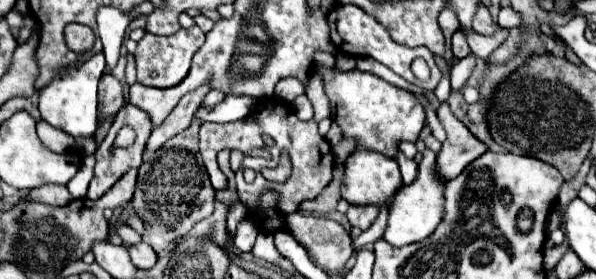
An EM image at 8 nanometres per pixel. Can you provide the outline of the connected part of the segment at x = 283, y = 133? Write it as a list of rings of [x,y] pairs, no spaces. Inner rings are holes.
[[[268,97],[268,99],[262,99],[258,105],[264,105],[260,107],[258,111],[254,111],[252,115],[240,119],[240,121],[234,121],[234,123],[226,123],[226,125],[204,125],[200,127],[200,155],[206,163],[206,171],[210,175],[210,181],[212,181],[212,187],[214,189],[224,189],[226,187],[226,177],[224,173],[218,169],[218,163],[216,163],[216,155],[220,149],[238,149],[242,153],[254,149],[254,147],[266,147],[264,141],[262,141],[262,135],[270,135],[274,139],[274,145],[268,147],[268,151],[272,153],[272,159],[262,159],[262,157],[248,157],[244,155],[242,159],[242,167],[252,167],[256,171],[256,181],[250,185],[250,183],[244,183],[242,179],[242,173],[236,173],[236,185],[238,185],[238,197],[240,201],[250,209],[254,211],[258,207],[258,199],[260,199],[260,193],[264,189],[276,189],[278,193],[282,193],[282,199],[280,199],[280,211],[284,215],[290,215],[290,213],[296,213],[300,209],[300,203],[302,201],[308,201],[308,199],[314,199],[332,179],[332,161],[334,161],[334,155],[330,151],[330,145],[324,137],[320,137],[318,133],[318,125],[314,119],[310,121],[300,121],[296,117],[296,113],[292,111],[290,103],[286,101],[280,101],[276,97]],[[282,151],[288,151],[290,153],[290,159],[292,159],[292,175],[286,183],[272,183],[272,181],[266,181],[264,175],[260,173],[262,167],[276,167],[278,165],[278,157]]]

